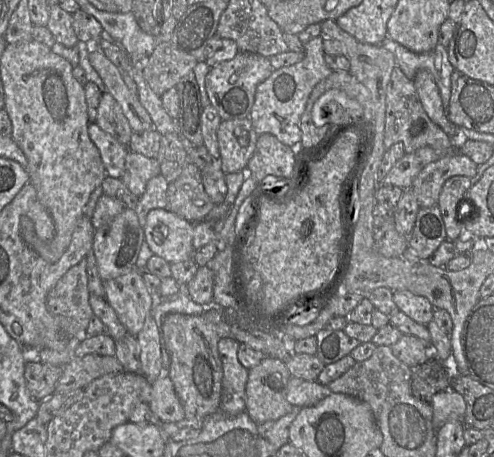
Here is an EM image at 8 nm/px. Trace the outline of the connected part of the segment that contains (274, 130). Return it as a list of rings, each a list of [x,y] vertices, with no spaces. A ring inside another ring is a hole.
[[[321,36],[313,38],[304,44],[302,61],[274,70],[264,82],[257,86],[249,116],[257,135],[271,134],[289,147],[301,142],[301,117],[309,96],[315,86],[332,73],[325,63],[324,56],[323,38]]]

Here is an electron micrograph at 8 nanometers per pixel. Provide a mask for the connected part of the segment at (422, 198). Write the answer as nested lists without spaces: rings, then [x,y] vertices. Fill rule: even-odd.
[[[460,152],[446,155],[426,165],[411,186],[420,208],[437,205],[441,189],[447,179],[453,176],[472,178],[477,173],[477,167],[473,160]]]

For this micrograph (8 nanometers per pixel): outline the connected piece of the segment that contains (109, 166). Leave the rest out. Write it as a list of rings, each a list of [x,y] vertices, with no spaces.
[[[96,122],[89,123],[89,137],[100,151],[106,175],[120,178],[123,175],[128,146],[121,144],[110,134],[103,131]]]

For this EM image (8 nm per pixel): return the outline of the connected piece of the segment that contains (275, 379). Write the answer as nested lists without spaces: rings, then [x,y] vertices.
[[[264,357],[248,371],[246,412],[256,424],[277,420],[294,408],[287,400],[291,374],[285,361]]]

